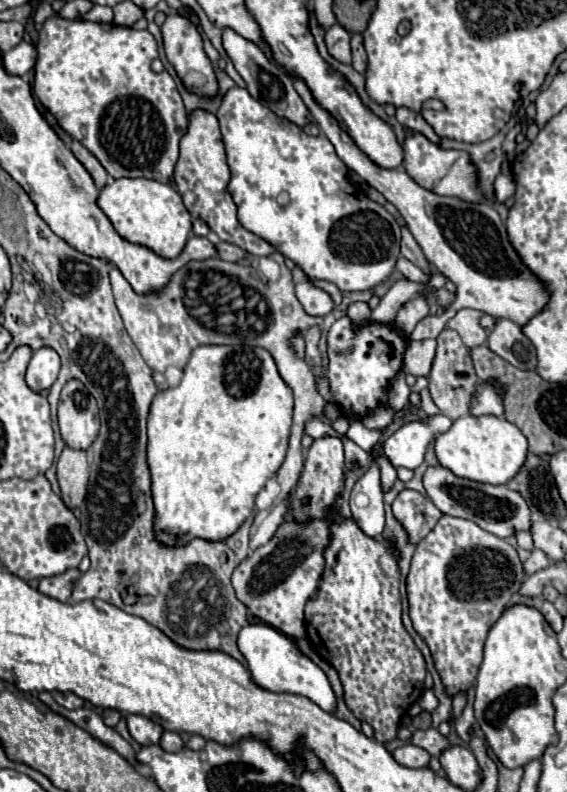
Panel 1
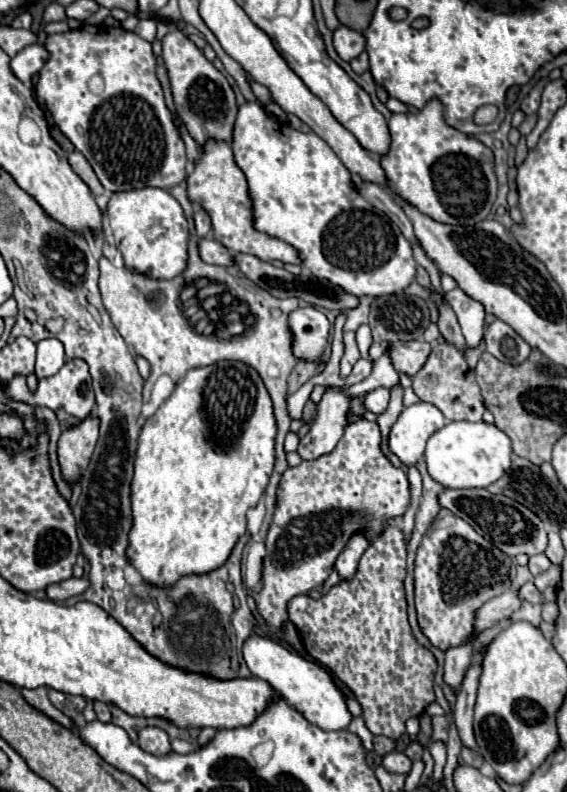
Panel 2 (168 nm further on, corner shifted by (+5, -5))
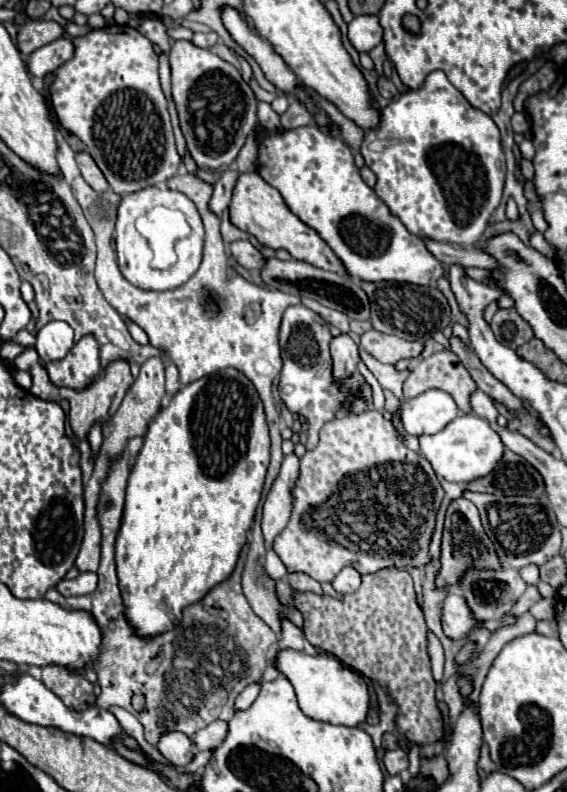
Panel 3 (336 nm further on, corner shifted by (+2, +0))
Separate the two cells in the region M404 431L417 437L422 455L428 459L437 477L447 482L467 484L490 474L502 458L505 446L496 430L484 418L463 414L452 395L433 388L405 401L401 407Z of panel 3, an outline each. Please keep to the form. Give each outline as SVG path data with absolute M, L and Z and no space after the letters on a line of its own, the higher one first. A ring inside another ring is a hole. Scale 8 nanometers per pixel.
M436 388L403 402L401 408L404 431L414 437L436 434L461 414L452 395Z
M461 413L436 434L417 437L422 455L428 459L437 477L447 482L467 484L490 474L502 458L505 446L496 430L484 418Z

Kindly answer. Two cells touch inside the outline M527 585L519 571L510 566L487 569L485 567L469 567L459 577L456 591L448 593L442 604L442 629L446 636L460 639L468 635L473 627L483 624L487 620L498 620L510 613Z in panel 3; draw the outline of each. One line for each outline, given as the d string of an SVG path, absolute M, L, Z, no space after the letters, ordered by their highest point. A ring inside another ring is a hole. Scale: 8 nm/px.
M510 566L487 569L485 567L469 567L459 577L456 592L461 593L463 601L471 610L471 617L475 618L479 624L487 620L498 620L510 613L514 605L521 596L524 595L527 585L519 571Z
M453 591L448 593L442 604L442 629L446 636L452 639L460 639L468 635L473 627L479 625L474 617L471 617L471 610L463 601L461 593Z

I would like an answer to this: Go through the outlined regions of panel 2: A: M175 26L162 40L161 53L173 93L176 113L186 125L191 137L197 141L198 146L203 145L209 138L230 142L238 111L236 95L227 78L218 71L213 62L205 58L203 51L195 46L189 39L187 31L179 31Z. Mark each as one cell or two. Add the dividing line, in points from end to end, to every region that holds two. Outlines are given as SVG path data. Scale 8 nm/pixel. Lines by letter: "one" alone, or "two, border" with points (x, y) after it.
A: one

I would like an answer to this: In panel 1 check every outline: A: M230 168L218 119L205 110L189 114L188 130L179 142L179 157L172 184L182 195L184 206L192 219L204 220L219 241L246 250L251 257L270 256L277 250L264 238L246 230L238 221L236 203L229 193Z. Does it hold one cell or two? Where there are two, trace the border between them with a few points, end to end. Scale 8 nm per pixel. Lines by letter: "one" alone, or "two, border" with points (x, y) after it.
A: one

